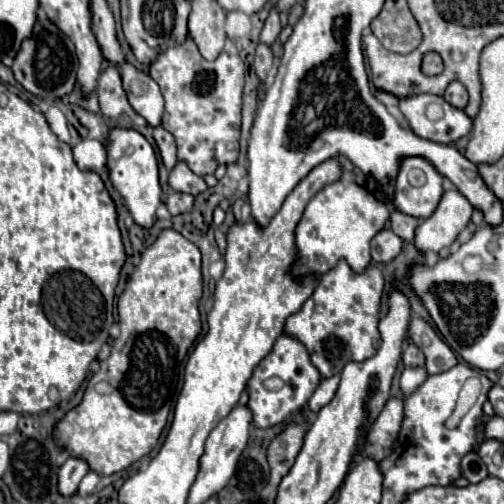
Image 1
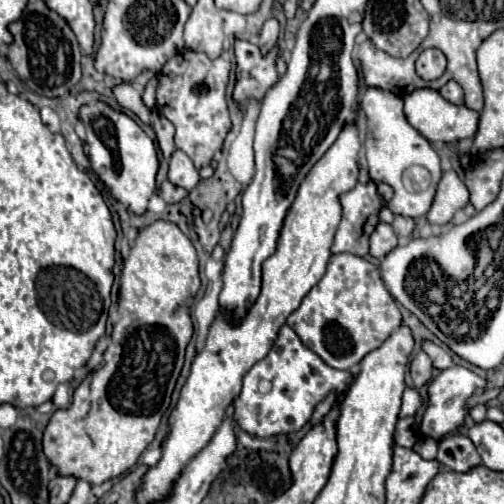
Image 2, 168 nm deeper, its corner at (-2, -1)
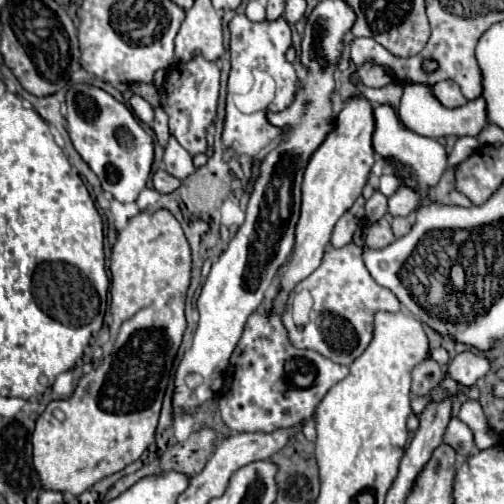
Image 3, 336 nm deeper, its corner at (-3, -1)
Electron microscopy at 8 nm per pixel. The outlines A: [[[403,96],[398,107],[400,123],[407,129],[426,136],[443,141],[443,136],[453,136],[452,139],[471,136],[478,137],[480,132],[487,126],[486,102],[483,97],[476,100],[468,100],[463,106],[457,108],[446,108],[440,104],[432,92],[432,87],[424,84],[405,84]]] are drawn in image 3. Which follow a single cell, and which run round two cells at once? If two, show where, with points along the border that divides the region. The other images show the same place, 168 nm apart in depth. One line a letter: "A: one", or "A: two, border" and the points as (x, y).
A: one

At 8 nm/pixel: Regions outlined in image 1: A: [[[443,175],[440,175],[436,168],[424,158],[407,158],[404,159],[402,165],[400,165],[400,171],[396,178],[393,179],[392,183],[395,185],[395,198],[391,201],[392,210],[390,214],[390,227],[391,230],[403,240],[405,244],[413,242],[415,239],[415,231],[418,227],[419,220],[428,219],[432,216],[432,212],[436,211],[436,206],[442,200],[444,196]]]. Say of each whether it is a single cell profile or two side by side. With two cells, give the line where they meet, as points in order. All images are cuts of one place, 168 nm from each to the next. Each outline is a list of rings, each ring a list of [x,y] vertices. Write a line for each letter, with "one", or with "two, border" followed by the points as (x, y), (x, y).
A: two, border (393, 208), (406, 213), (419, 219)

